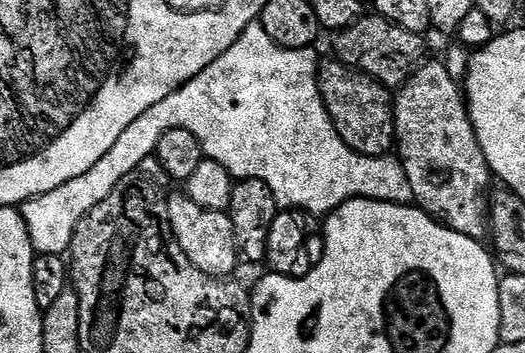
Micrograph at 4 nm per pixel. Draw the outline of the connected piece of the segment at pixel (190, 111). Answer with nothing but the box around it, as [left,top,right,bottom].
[19,23,413,254]

